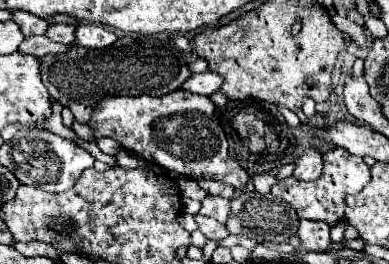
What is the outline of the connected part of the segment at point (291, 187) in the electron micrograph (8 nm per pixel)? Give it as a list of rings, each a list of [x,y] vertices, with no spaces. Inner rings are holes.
[[[328,150],[322,154],[324,170],[316,182],[300,182],[296,178],[284,178],[274,188],[272,194],[284,202],[290,202],[292,208],[296,208],[300,218],[308,220],[322,220],[330,226],[334,226],[344,216],[344,196],[360,192],[366,182],[370,182],[370,168],[360,156],[352,156],[348,150]]]

